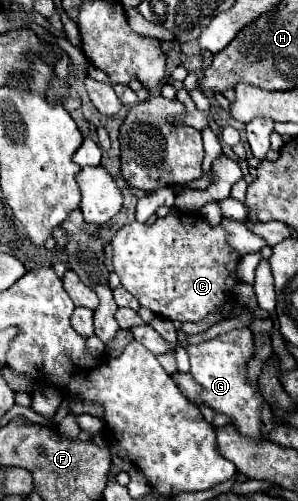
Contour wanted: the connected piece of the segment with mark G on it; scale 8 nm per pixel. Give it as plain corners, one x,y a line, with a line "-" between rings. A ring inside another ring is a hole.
234,329
228,333
222,333
210,341
188,345
186,347
190,355
190,375
200,385
198,401
196,405
208,405
210,409
228,415
234,419
234,427
240,429
244,437
250,437
254,441
262,439
262,419
260,409
264,405
262,391
258,385
252,385
248,379
248,361
256,355
254,337
250,329

